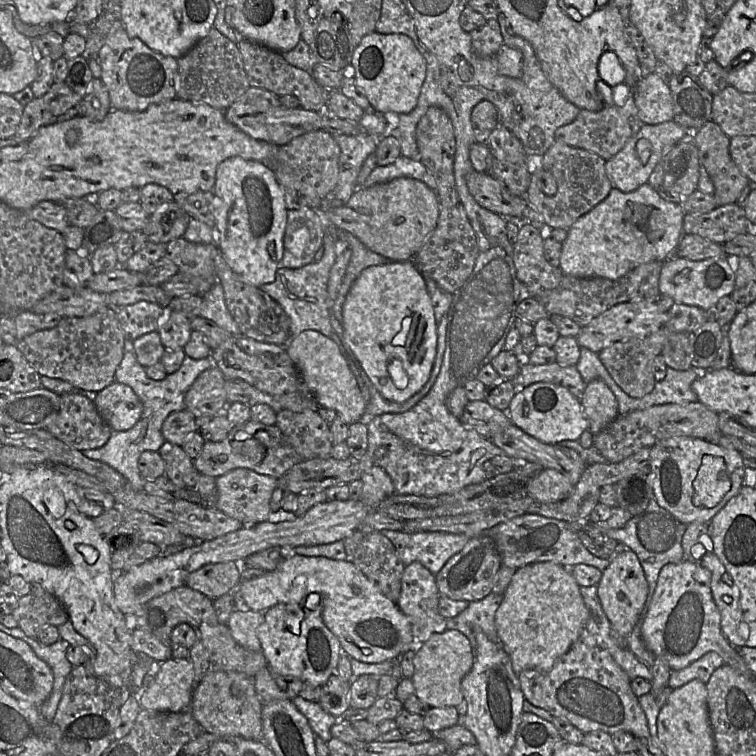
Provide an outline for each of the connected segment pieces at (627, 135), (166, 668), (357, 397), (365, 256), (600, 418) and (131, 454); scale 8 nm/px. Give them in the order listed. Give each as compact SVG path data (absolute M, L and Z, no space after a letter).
M599 79L596 88L604 103L604 107L599 111L581 109L573 122L561 126L555 131L555 140L572 147L593 152L604 160L613 157L643 125L638 115L638 108L635 103L635 94L633 90L628 89L629 87L626 85L626 81L621 84L625 84L624 93L626 100L623 105L617 105L614 102L613 87L615 86L610 86Z
M189 658L164 661L150 685L138 695L141 709L155 712L190 709L193 677L193 663Z
M305 330L293 337L285 347L319 406L334 410L348 425L363 419L366 403L338 344L319 331Z
M337 229L337 236L339 240L348 244L348 248L352 253L336 300L330 309L330 312L342 324L343 304L353 283L362 271L370 266L387 264L394 261L390 261L388 258L369 250L349 232Z
M600 379L586 384L581 406L589 421L589 431L596 435L606 428L619 414L617 400Z
M124 340L123 358L115 371L115 381L133 389L142 403L142 414L138 422L127 431L113 431L108 442L101 448L84 450L83 455L89 459L105 463L120 473L134 491L143 491L144 479L138 469L138 459L144 451L158 452L165 443L162 435L162 425L169 414L185 409L185 396L198 376L214 366L209 356L203 359L193 359L185 355L180 368L168 374L163 380L150 379L136 358L132 341Z

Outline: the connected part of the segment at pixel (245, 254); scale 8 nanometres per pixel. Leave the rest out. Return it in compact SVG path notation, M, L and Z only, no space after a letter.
M228 158L216 169L213 195L215 245L229 267L257 288L272 283L283 257L288 211L274 172L261 162Z

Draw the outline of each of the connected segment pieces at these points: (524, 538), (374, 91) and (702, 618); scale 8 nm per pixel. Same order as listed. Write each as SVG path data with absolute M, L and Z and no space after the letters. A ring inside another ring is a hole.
M525 513L499 523L482 534L488 535L494 540L501 557L501 565L513 569L534 562L551 561L566 568L572 568L577 564L587 564L604 571L610 561L591 554L579 539L579 532L586 531L588 523L591 523L589 519L569 522L534 513Z
M374 31L365 35L355 47L351 64L355 69L355 81L367 97L372 109L388 120L398 114L410 113L417 105L422 85L426 78L426 60L413 40L402 33L381 34Z
M683 560L679 563L664 565L659 572L655 592L641 626L643 642L655 657L663 658L671 670L681 670L705 653L714 651L723 658L725 664L754 679L751 670L738 653L737 648L732 646L722 633L720 613L712 597L710 581L710 572L698 563Z

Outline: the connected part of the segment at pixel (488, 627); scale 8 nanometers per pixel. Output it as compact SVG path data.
M491 592L481 600L469 602L458 616L446 619L447 629L458 630L468 637L473 657L477 645L476 630L481 630L491 641L499 643L495 615L502 600L503 595Z

